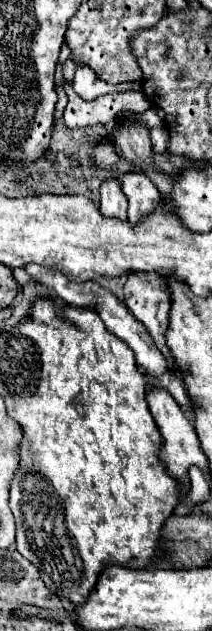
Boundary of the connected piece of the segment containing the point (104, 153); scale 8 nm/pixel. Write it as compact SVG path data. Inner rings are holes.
M108 141L108 143L98 143L92 151L92 159L96 161L98 167L102 169L110 169L116 161L118 161L118 155L116 155L116 145L114 141Z

